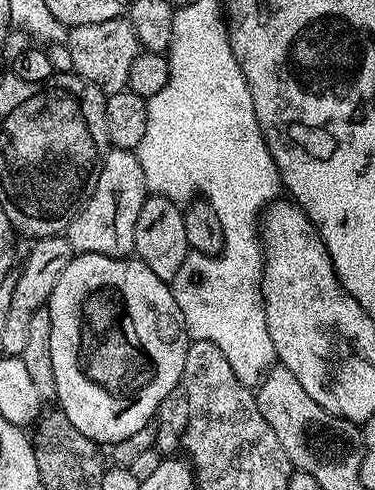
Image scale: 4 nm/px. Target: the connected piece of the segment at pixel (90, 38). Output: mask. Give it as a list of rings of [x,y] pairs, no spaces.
[[[126,18],[101,21],[101,25],[72,27],[65,44],[73,55],[74,74],[97,85],[106,96],[128,90],[129,69],[133,69],[133,61],[141,48],[133,25]]]

